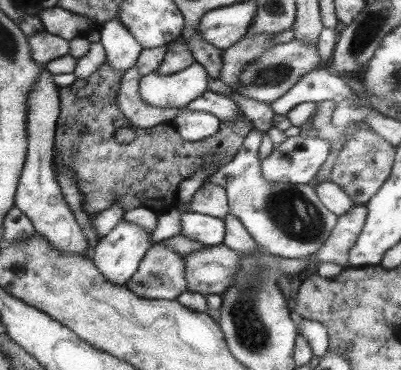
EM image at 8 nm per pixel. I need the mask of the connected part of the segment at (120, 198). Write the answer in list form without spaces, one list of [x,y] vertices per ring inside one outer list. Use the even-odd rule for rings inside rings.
[[[108,63],[94,73],[88,79],[78,79],[72,86],[60,87],[59,97],[61,100],[61,113],[57,124],[55,138],[56,159],[68,165],[79,178],[79,185],[85,194],[84,210],[94,216],[102,214],[110,206],[120,204],[124,212],[136,209],[137,207],[147,207],[157,214],[167,212],[176,208],[178,201],[179,182],[191,177],[192,173],[199,172],[208,165],[216,168],[230,162],[232,157],[239,152],[240,145],[244,137],[253,129],[252,123],[242,113],[238,113],[231,121],[219,121],[218,128],[209,137],[197,140],[196,142],[186,142],[180,138],[175,128],[170,123],[162,123],[156,127],[140,129],[134,127],[119,105],[119,92],[124,74],[118,70],[112,70]],[[120,126],[134,127],[136,137],[128,144],[114,142],[116,130]]]

